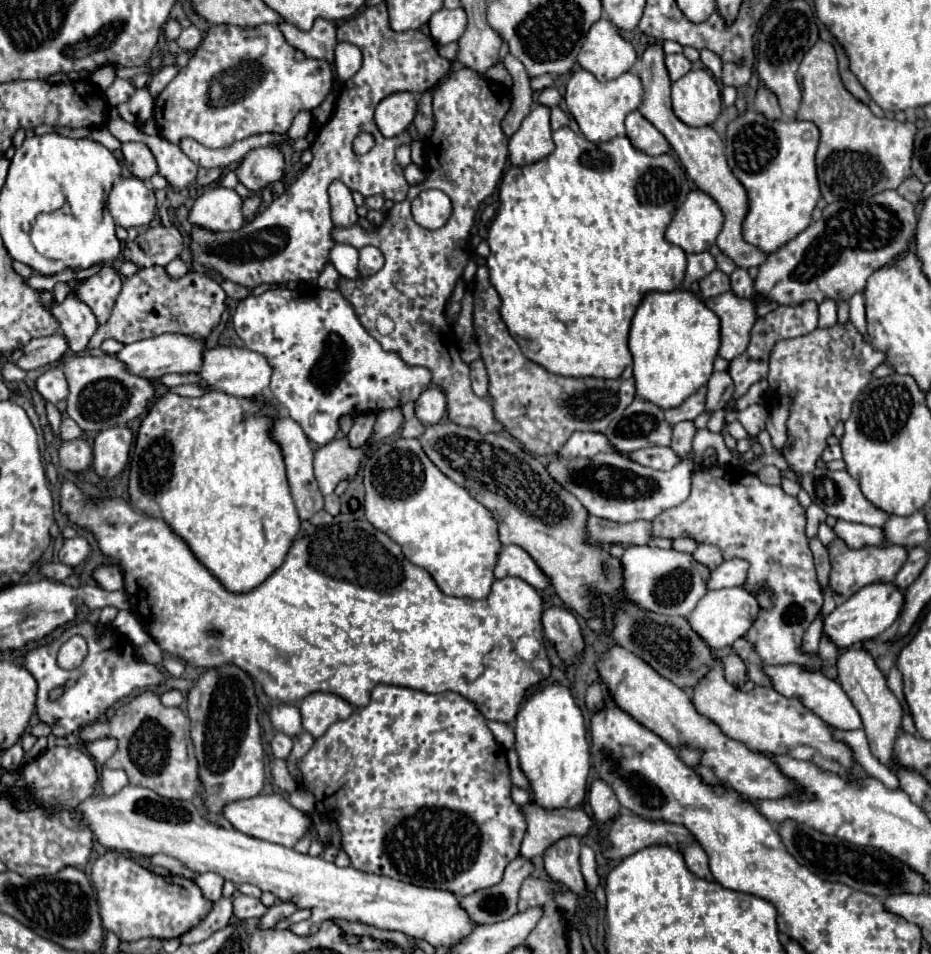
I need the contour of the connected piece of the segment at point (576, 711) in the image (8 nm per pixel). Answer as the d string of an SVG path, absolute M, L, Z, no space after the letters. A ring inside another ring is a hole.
M552 684L534 694L520 708L516 722L516 752L520 770L530 782L532 798L544 810L576 808L586 796L586 780L590 772L590 748L586 742L586 726L580 708L568 688Z

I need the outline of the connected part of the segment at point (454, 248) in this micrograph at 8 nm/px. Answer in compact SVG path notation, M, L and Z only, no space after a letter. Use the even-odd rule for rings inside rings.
M460 68L460 70L452 72L434 90L436 128L432 132L430 142L426 144L428 178L418 186L410 186L408 198L404 202L394 204L392 210L388 210L386 220L380 226L376 226L374 232L364 232L360 226L352 226L352 228L344 228L344 230L334 228L334 232L332 232L336 242L350 244L350 246L372 244L372 246L380 248L386 258L384 268L370 278L360 278L354 282L340 278L340 292L354 306L360 324L368 330L368 334L372 338L376 338L380 342L380 346L384 350L398 352L410 366L428 368L432 372L432 382L438 384L446 394L450 420L460 426L472 426L472 428L480 430L482 434L502 432L504 428L494 420L490 396L478 398L470 388L470 368L468 368L468 364L464 364L460 360L460 346L458 346L458 340L456 340L452 328L444 320L444 306L446 306L458 278L462 276L466 262L470 260L466 240L468 240L468 232L476 220L476 210L482 204L482 200L486 200L494 192L494 188L498 186L504 166L506 166L506 160L508 160L508 138L504 136L502 126L500 126L508 108L510 108L510 88L500 86L488 78L480 78L478 74L472 74L472 70L468 70L468 68ZM428 188L442 190L452 200L452 216L438 230L426 230L426 228L418 226L412 218L412 212L410 212L410 204L412 204L414 194L420 194L422 190L428 190ZM378 316L388 316L394 322L394 330L390 334L380 334L376 330Z

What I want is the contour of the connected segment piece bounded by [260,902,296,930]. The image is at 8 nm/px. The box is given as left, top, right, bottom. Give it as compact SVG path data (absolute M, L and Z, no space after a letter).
M276 902L276 904L270 906L268 912L264 914L264 918L262 918L262 922L260 922L260 928L268 930L268 928L272 928L276 922L280 922L280 920L284 920L284 918L290 918L294 912L296 912L296 904L294 904L294 902Z

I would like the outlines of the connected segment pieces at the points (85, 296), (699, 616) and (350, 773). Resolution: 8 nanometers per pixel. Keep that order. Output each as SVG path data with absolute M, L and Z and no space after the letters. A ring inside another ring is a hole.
M108 264L96 276L80 282L76 294L82 302L86 302L92 308L94 316L98 318L98 324L104 324L120 294L120 288L122 288L122 280L118 272Z
M722 588L710 590L696 606L696 610L688 616L690 626L708 642L712 650L722 650L732 646L738 638L742 638L760 612L758 600L744 588Z
M380 684L372 690L372 700L364 708L354 708L350 718L334 722L328 732L318 738L312 746L312 750L298 762L298 768L302 772L302 786L314 794L316 806L324 812L338 808L340 810L340 832L342 832L342 848L348 854L350 862L354 868L364 870L364 872L374 872L382 876L396 878L400 882L424 886L424 888L444 888L452 890L456 896L468 896L472 892L490 888L502 880L504 868L510 860L514 860L520 854L520 844L526 834L526 814L522 812L520 806L514 804L510 798L510 776L508 772L504 774L502 770L496 772L496 762L500 756L500 748L492 736L492 732L486 726L486 718L480 714L474 702L464 698L458 692L442 692L442 694L428 694L422 690L412 690L412 688L402 688L402 686L388 686Z

